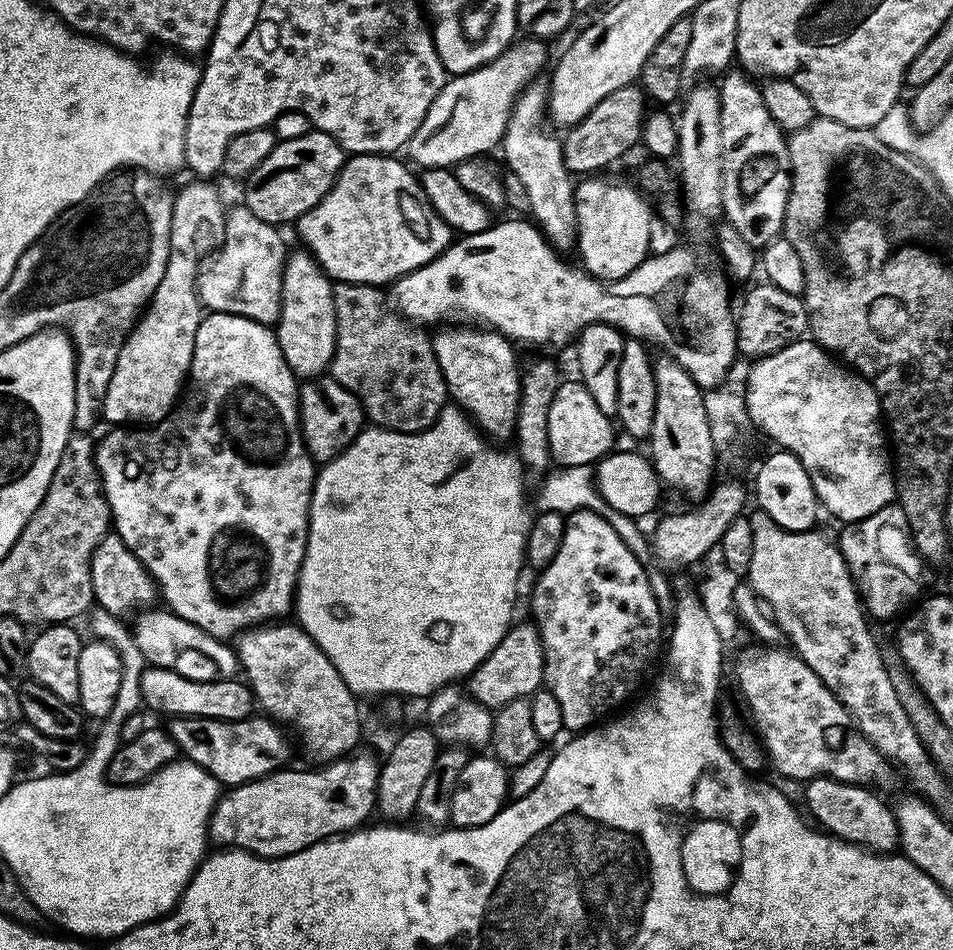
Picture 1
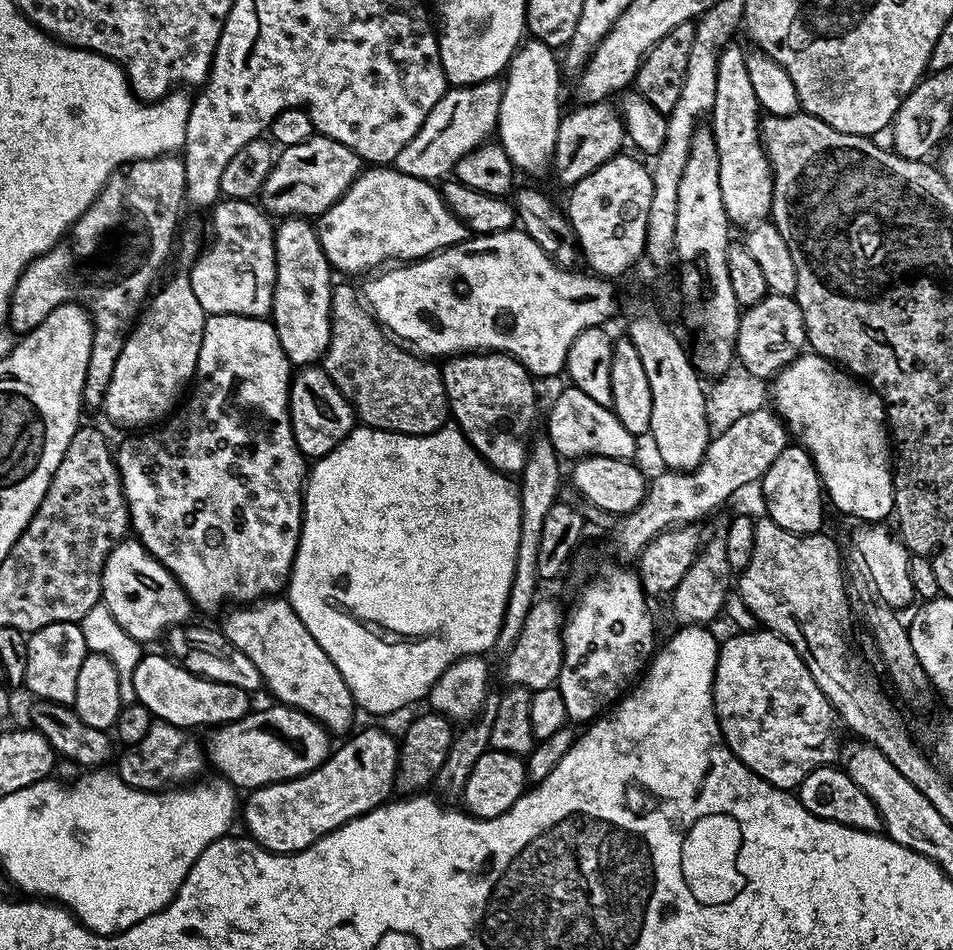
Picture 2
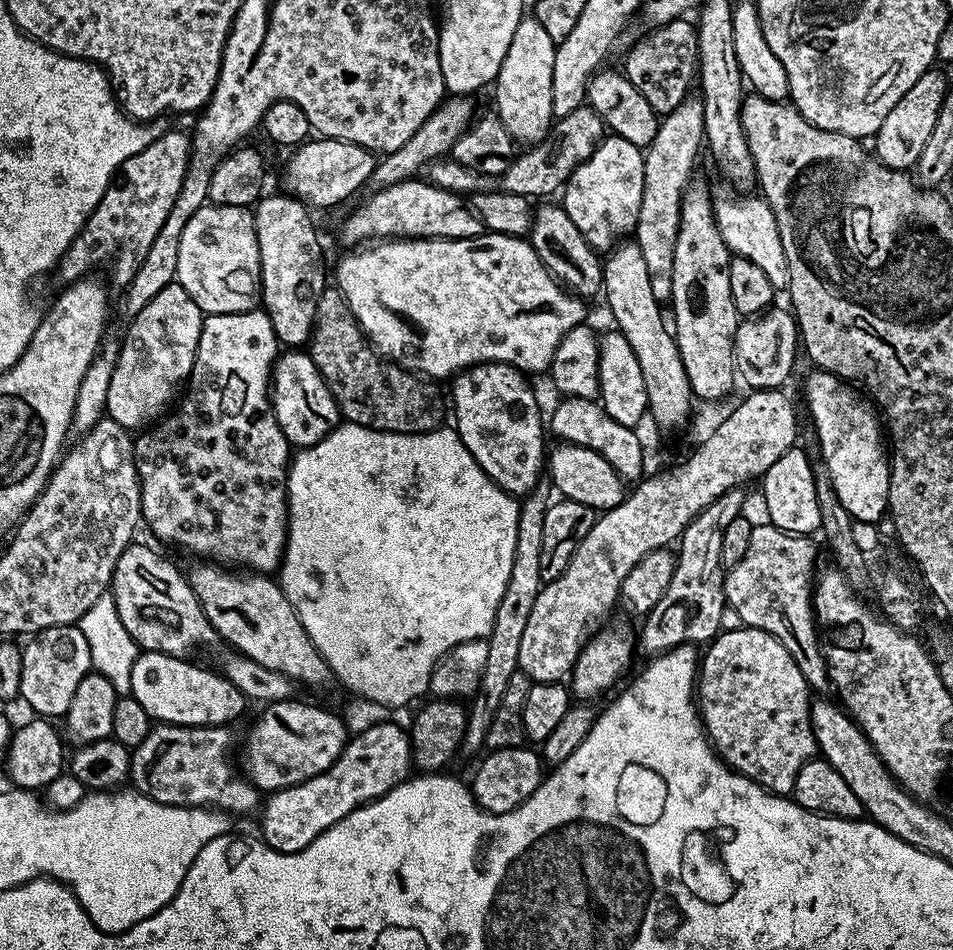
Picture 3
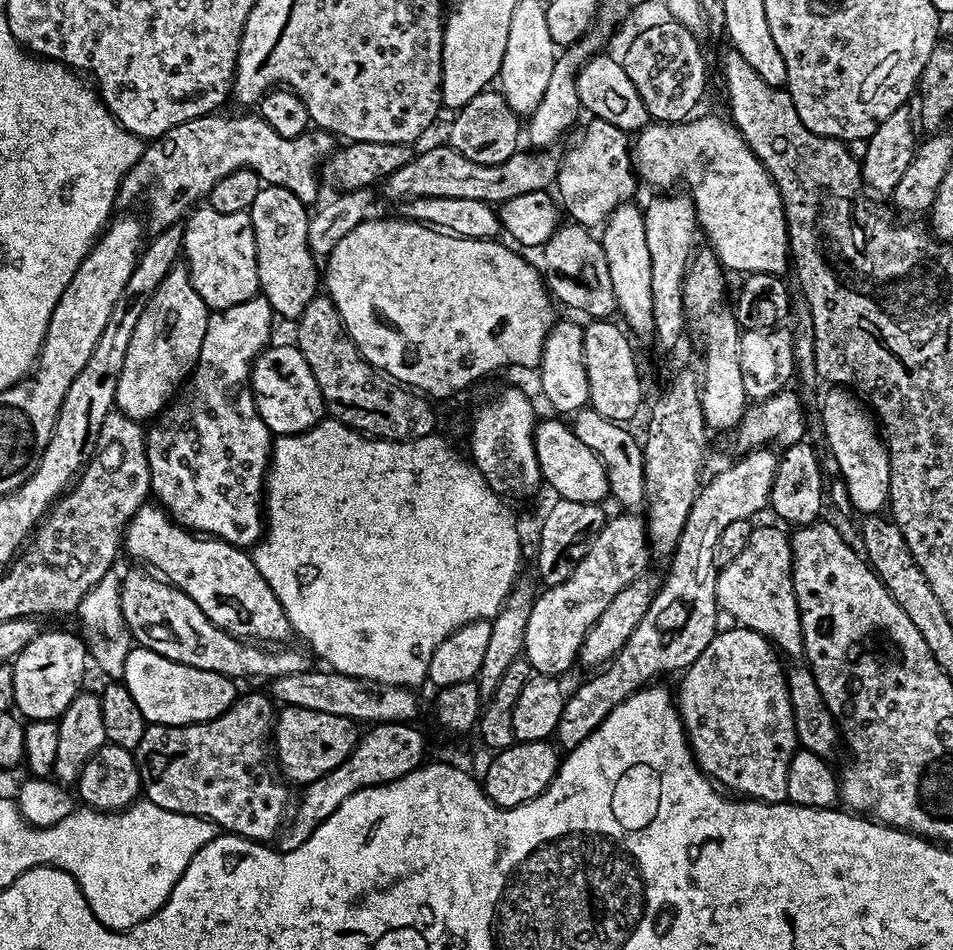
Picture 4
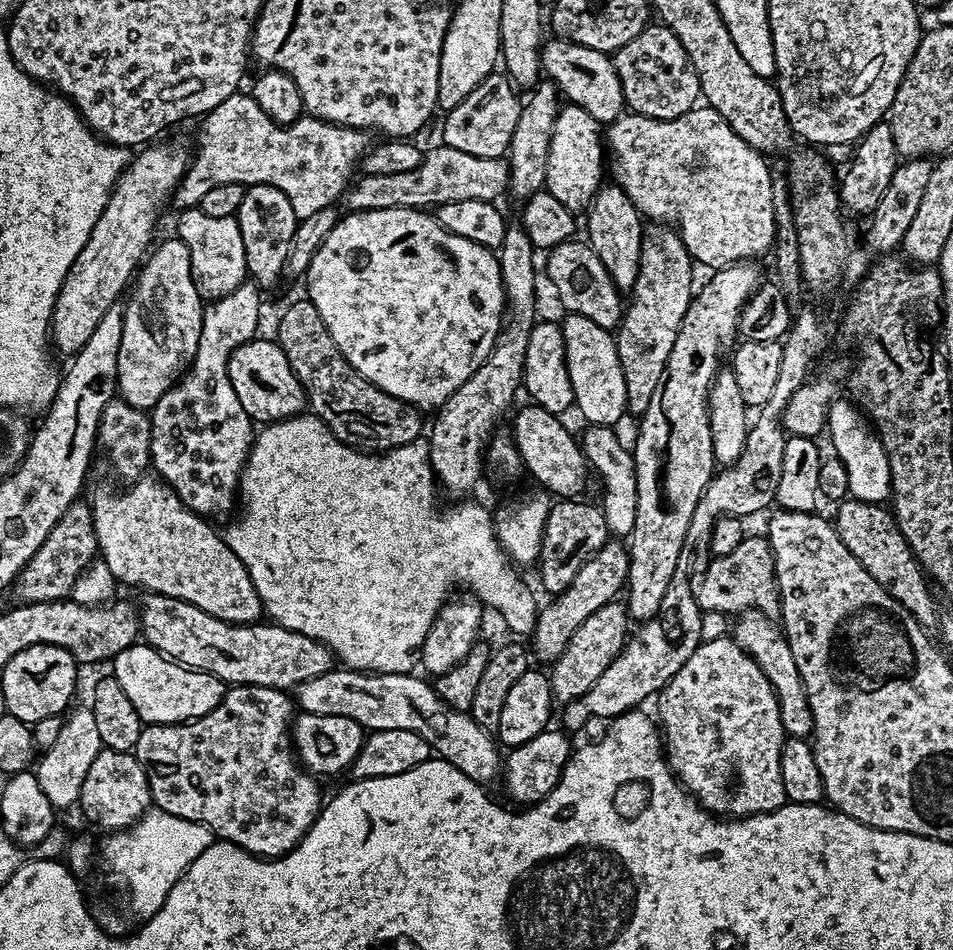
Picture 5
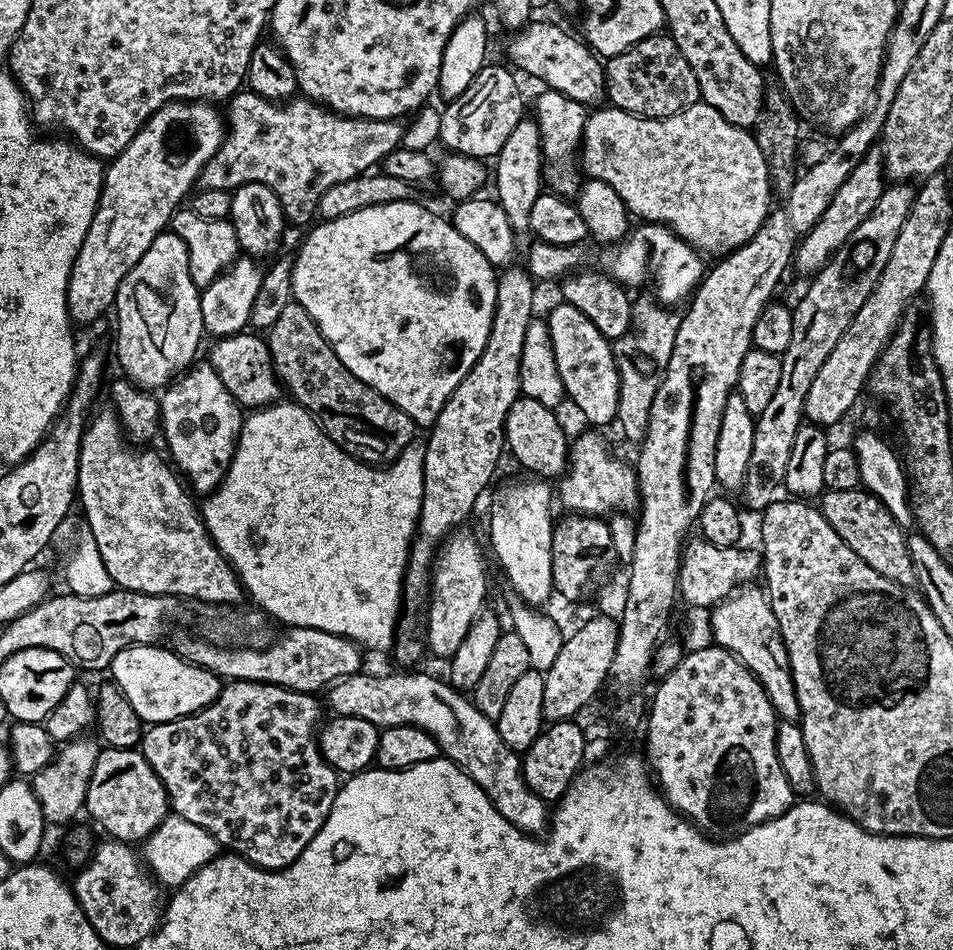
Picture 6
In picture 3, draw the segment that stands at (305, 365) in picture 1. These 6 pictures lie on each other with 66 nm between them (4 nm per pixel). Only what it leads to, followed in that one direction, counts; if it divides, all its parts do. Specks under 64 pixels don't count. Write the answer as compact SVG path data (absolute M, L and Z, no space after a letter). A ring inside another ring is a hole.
M265 195L254 208L260 250L262 308L267 312L281 345L304 346L312 335L318 302L326 287L324 252L320 249L320 240L312 225L313 213L309 205L295 196L279 195Z

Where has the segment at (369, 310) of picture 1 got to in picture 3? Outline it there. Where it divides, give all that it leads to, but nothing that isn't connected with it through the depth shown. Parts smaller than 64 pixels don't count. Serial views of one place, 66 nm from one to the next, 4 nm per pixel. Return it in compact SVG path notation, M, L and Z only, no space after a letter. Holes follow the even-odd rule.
M335 286L325 287L318 302L316 322L306 352L320 371L347 423L361 424L379 432L432 432L441 427L446 400L440 397L436 389L439 387L431 379L421 378L398 364L385 362L368 343L346 298Z

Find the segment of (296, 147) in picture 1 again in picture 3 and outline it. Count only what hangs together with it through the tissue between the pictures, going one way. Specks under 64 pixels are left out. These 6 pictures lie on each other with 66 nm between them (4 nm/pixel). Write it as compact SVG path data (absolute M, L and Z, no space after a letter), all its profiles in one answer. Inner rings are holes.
M312 138L299 145L284 168L284 188L287 195L316 208L332 208L348 200L356 191L363 189L373 174L378 161L377 153L366 150L345 140Z

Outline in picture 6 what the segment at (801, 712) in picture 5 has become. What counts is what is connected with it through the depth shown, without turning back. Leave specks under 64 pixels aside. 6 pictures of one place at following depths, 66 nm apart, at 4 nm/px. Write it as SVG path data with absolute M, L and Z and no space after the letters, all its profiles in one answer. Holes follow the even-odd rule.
M756 586L741 587L711 609L713 641L727 652L734 653L758 678L758 682L770 698L772 709L780 720L799 721L801 714L798 694L794 686L782 630L778 626L778 618L774 614L767 591L763 587L752 587Z

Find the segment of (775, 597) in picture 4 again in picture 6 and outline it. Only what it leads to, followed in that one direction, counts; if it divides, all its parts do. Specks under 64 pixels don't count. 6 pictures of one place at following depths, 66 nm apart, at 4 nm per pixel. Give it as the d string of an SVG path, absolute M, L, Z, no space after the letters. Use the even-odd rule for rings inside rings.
M697 539L697 544L685 547L680 562L680 587L679 595L685 605L694 607L706 607L713 609L721 604L724 599L731 596L741 586L761 575L762 556L759 551L751 552L745 546L735 548L719 548L713 544L707 544L704 539Z

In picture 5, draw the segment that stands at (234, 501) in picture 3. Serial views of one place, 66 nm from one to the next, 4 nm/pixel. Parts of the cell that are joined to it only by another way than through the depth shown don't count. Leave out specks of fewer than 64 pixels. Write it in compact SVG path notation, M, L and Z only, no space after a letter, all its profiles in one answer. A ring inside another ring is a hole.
M245 282L236 287L230 294L226 294L221 300L213 300L205 307L204 321L202 322L202 334L198 338L198 350L194 354L191 364L188 366L188 371L180 377L178 383L170 389L166 394L162 394L162 398L156 403L155 408L151 409L150 419L152 421L152 437L150 438L150 464L154 469L155 475L168 484L174 494L178 494L178 498L186 505L190 511L196 512L205 518L213 518L212 516L220 516L223 512L233 511L234 501L238 496L240 486L240 475L244 472L244 464L248 461L248 451L252 448L254 439L254 423L247 416L242 404L238 400L238 396L234 392L234 386L231 385L231 380L228 377L228 356L236 347L242 346L244 343L253 339L257 335L256 327L260 324L260 295L261 289L255 283Z

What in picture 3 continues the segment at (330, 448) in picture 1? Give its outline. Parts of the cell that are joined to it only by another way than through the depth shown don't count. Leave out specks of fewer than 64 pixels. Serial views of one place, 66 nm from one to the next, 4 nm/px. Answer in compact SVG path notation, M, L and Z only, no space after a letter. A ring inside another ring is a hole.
M286 350L277 357L270 381L270 399L275 420L294 448L316 445L342 422L336 399L330 394L311 356L302 350Z

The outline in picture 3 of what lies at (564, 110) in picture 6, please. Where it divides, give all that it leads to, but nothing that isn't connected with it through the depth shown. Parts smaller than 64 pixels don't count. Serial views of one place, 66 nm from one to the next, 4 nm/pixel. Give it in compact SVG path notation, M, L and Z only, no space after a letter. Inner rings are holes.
M615 134L605 135L599 146L570 174L562 189L562 205L570 221L574 222L582 237L600 254L612 252L622 238L635 233L638 222L638 210L642 210L642 190L644 189L644 154L634 142L626 142L626 138Z

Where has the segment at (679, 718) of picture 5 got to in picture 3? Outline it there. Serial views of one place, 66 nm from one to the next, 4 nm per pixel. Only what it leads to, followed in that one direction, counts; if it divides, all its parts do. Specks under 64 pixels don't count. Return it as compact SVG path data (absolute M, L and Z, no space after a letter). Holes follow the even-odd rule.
M747 626L721 631L704 650L694 696L717 756L769 792L788 796L798 770L818 752L812 734L810 689L798 662L778 638Z

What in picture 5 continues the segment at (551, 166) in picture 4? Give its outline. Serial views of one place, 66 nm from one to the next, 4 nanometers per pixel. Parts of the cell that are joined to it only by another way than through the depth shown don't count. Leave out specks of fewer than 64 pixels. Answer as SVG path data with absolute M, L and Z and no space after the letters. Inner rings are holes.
M440 142L437 148L423 153L420 165L414 170L406 170L402 174L366 174L355 181L345 193L344 203L349 211L390 210L391 208L418 208L432 210L450 202L474 202L475 200L499 201L499 196L506 192L508 162L504 158L478 158L474 154L462 154L462 150L454 150L454 146Z

